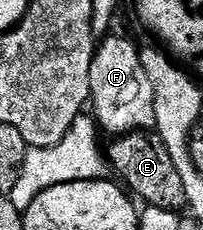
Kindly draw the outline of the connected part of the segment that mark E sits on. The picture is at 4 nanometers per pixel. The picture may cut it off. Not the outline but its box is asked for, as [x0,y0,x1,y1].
[106,132,187,212]

